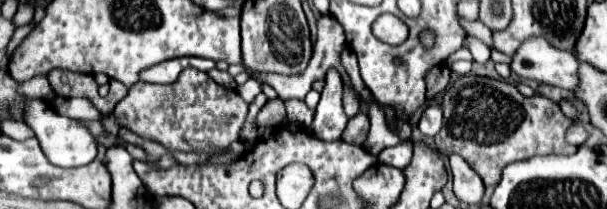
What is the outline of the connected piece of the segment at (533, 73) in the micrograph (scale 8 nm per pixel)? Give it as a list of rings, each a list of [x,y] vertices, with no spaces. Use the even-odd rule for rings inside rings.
[[[531,38],[515,52],[511,70],[521,78],[575,90],[579,84],[575,56],[555,50],[545,38]]]

